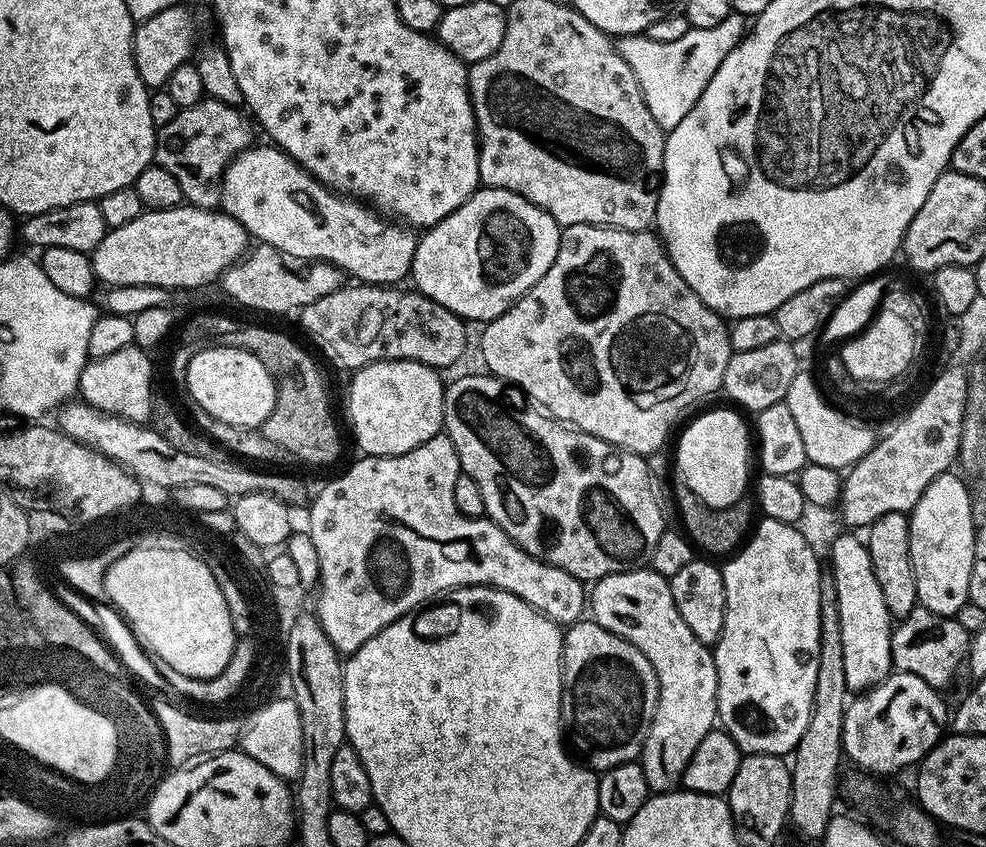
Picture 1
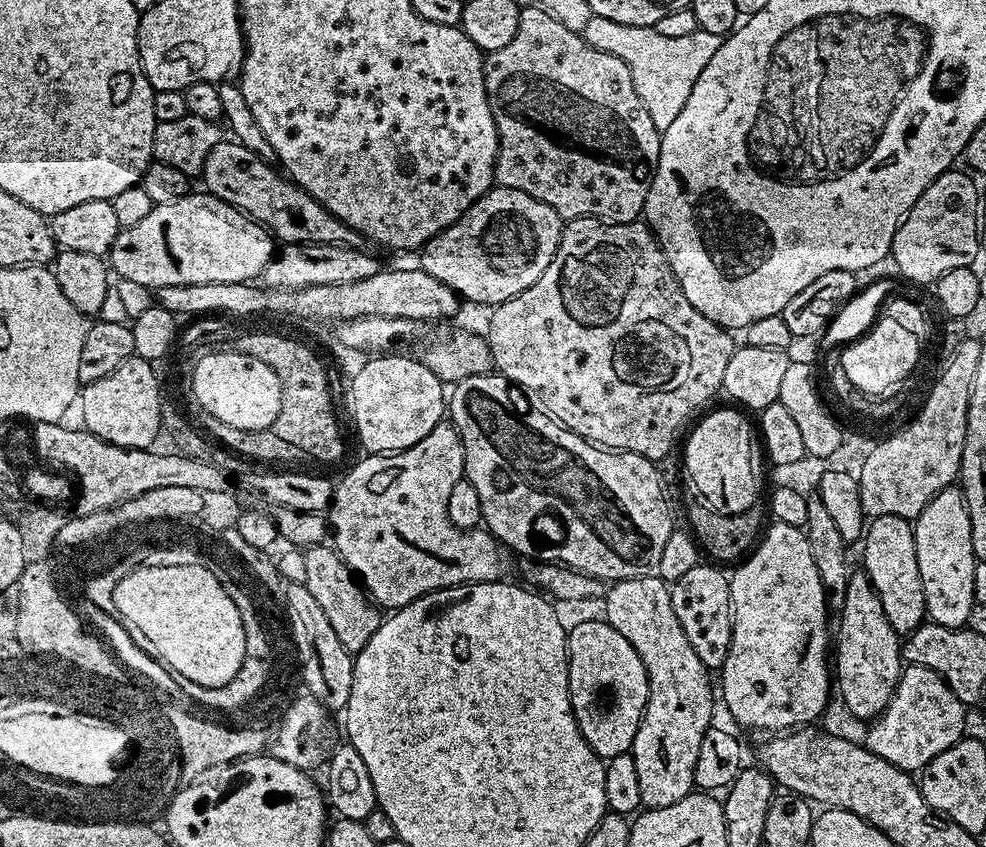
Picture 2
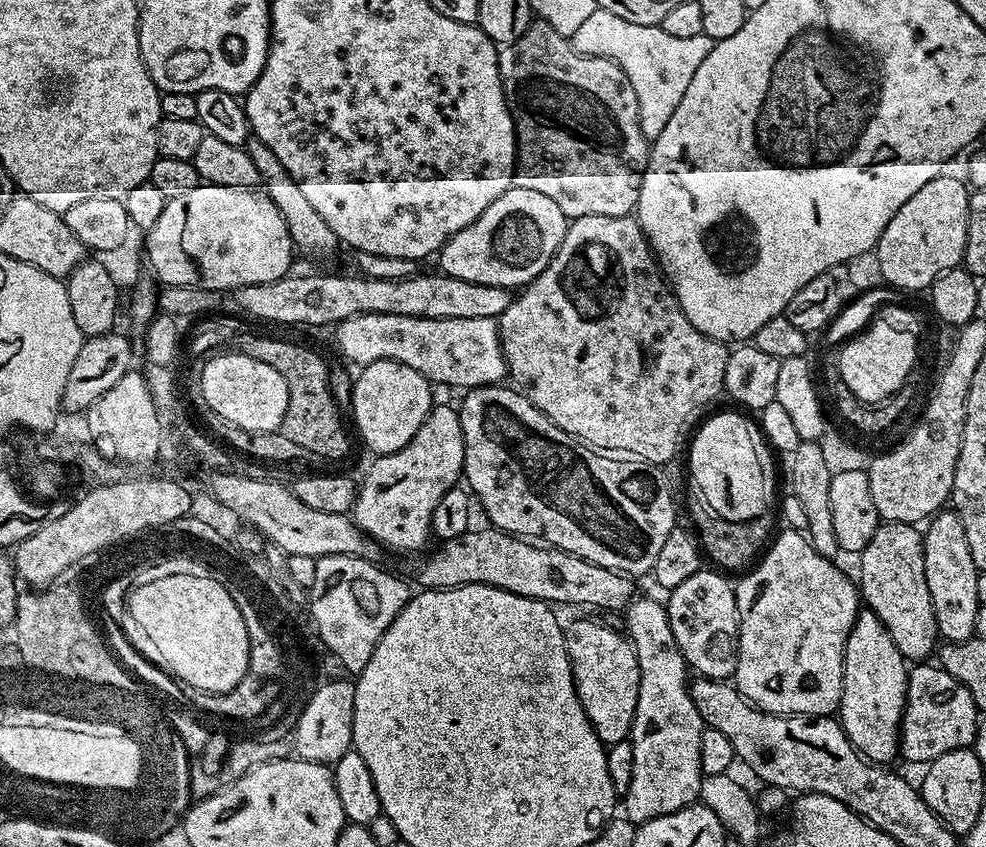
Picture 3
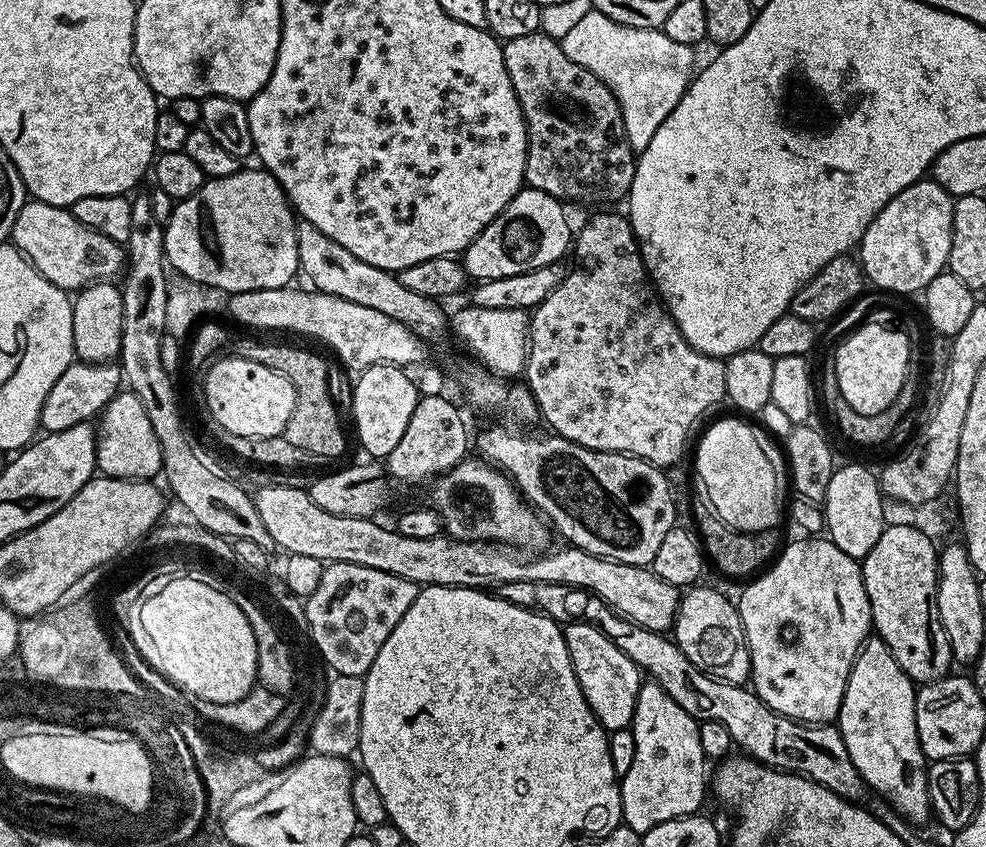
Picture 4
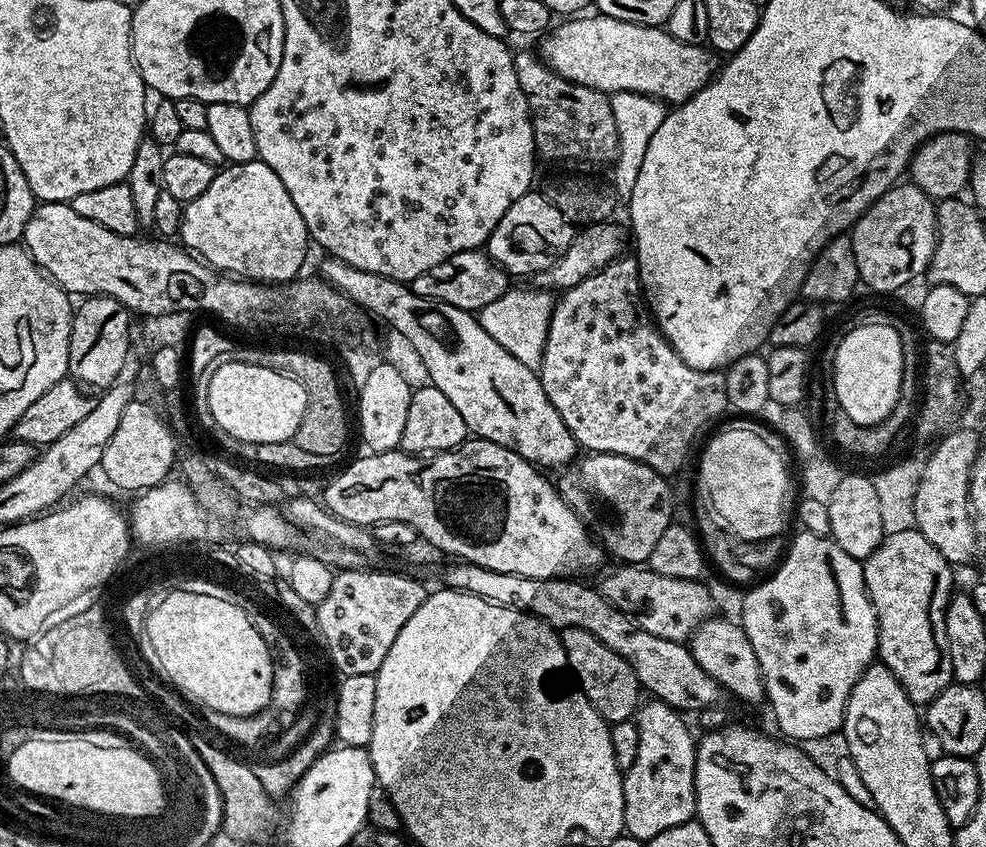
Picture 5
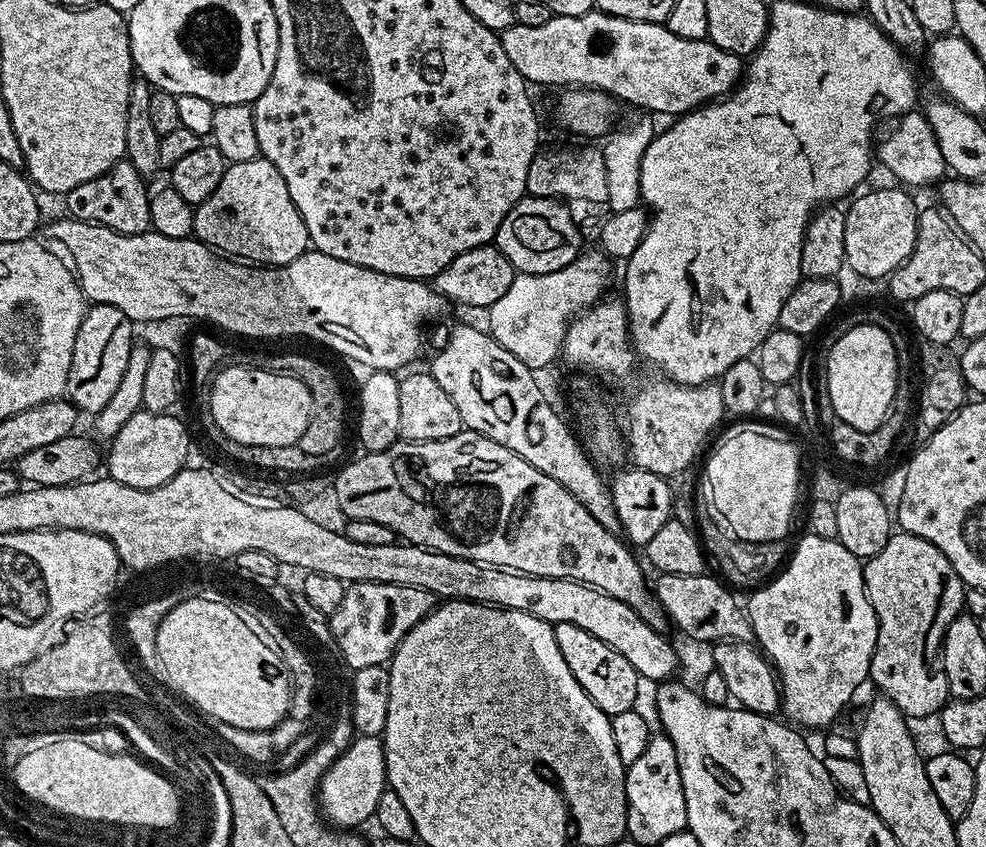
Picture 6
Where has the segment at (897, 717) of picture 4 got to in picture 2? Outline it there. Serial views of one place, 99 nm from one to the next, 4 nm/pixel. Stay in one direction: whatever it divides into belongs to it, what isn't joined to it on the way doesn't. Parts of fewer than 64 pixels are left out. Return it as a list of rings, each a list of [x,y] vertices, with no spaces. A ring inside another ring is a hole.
[[[856,570],[849,575],[846,590],[846,606],[840,611],[838,631],[834,636],[834,684],[840,687],[840,696],[852,716],[857,716],[863,722],[871,721],[884,711],[894,690],[900,681],[902,671],[902,640],[886,622],[886,610],[882,610],[882,602],[878,602],[878,594],[872,588],[872,583],[862,570]]]

